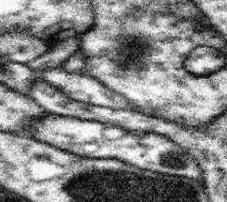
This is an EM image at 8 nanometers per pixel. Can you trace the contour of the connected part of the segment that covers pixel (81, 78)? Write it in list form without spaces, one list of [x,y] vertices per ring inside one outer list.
[[[60,66],[48,67],[40,77],[67,97],[113,109],[133,109],[125,96],[110,90],[87,74],[68,73]]]

